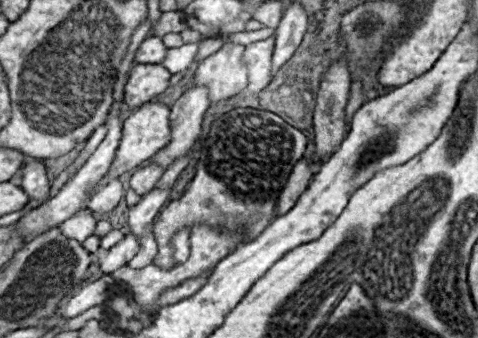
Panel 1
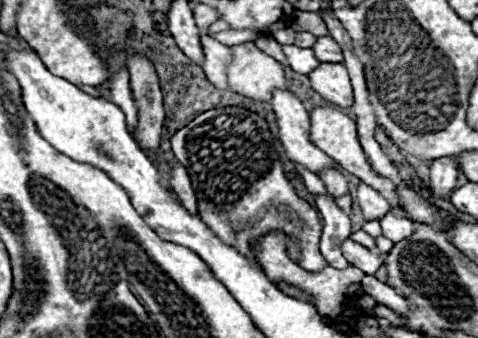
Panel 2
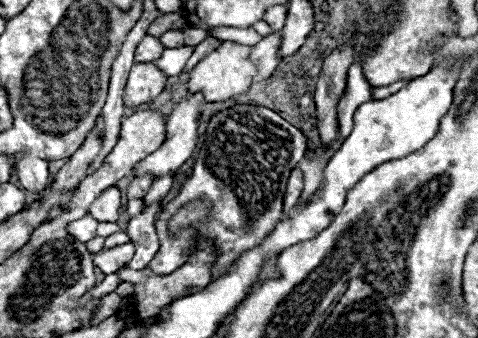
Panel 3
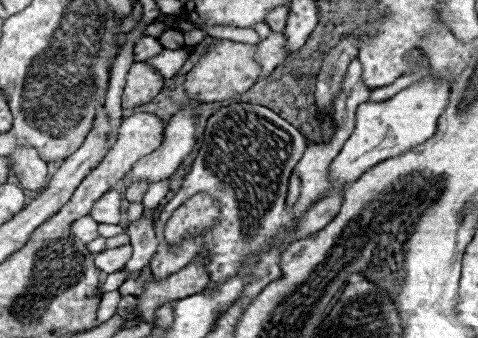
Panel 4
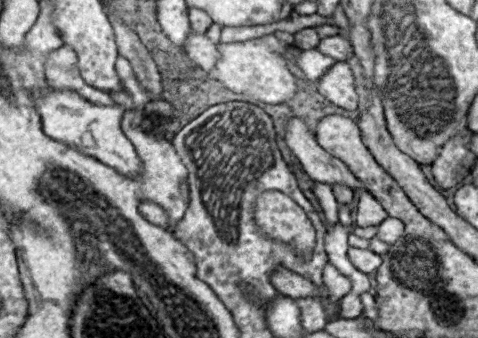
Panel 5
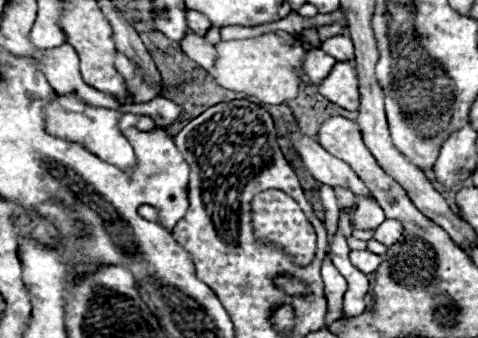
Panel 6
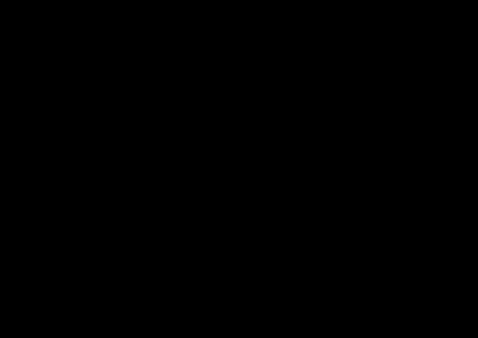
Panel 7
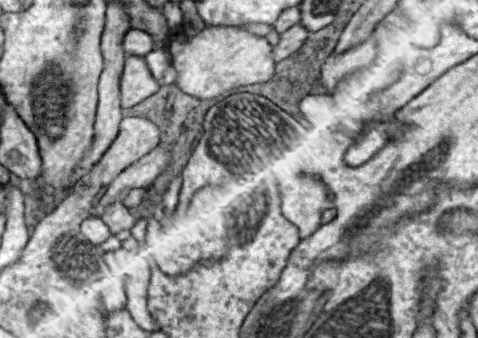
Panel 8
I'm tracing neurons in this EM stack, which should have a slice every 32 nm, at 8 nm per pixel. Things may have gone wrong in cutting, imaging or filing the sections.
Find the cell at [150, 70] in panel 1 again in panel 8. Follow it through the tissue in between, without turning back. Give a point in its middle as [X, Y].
[136, 82]

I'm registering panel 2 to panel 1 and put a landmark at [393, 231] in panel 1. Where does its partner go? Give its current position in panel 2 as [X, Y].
[84, 231]

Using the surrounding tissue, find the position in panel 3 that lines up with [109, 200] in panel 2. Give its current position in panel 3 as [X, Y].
[368, 200]

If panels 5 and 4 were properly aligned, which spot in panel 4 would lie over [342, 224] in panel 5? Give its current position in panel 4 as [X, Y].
[135, 224]

